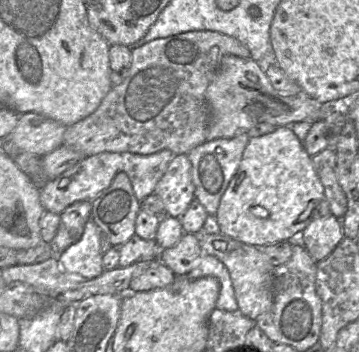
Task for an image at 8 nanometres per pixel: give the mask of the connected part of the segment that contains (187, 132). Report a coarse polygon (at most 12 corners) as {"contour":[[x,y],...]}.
{"contour":[[189,31],[133,48],[122,83],[62,145],[188,154],[241,42]]}

